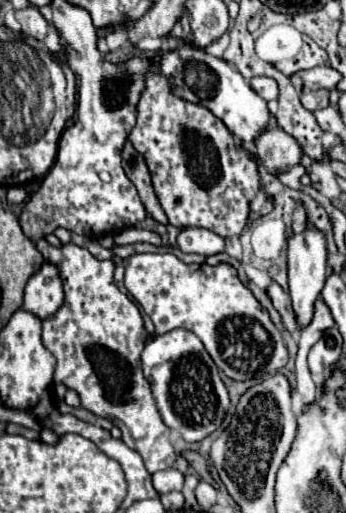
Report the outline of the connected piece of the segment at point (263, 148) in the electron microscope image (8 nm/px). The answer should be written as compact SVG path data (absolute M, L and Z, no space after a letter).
M269 125L257 139L257 157L267 167L269 173L289 171L301 159L299 143L283 131L279 125Z

